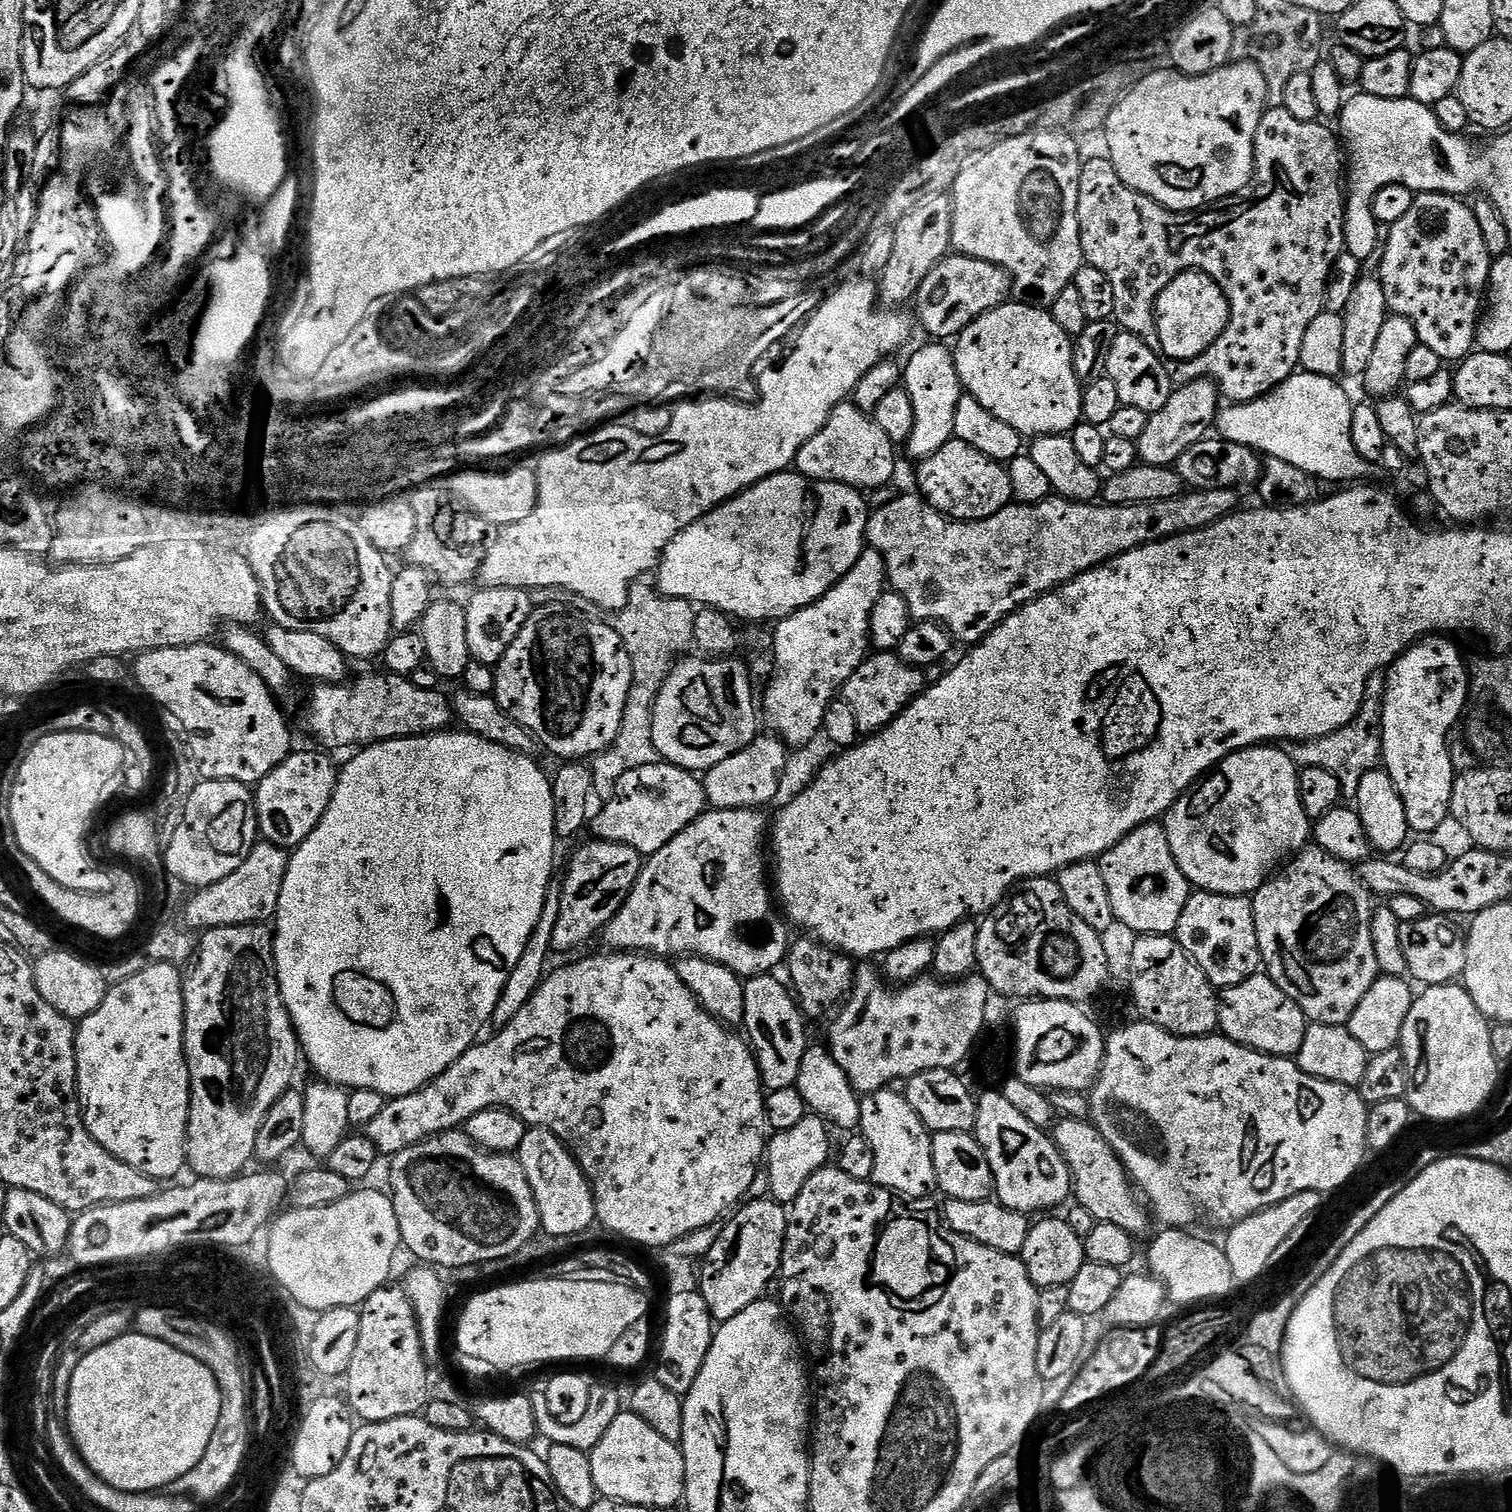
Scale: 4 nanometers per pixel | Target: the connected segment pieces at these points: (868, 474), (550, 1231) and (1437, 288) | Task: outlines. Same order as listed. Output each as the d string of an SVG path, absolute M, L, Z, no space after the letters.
M851 402L839 404L830 414L830 418L802 446L794 461L795 471L808 480L825 480L835 484L845 484L857 490L864 488L884 488L896 472L897 445L893 444L882 426L867 413Z
M529 1127L525 1131L518 1149L518 1159L526 1170L526 1178L530 1182L530 1190L534 1190L534 1198L540 1215L540 1228L550 1236L580 1236L584 1234L596 1220L596 1199L592 1196L592 1186L584 1171L577 1164L572 1153L564 1147L564 1143L549 1128Z
M1421 192L1413 199L1410 210L1406 210L1406 214L1402 218L1398 218L1398 222L1394 222L1387 229L1388 245L1383 245L1380 260L1380 272L1378 271L1378 279L1382 290L1386 296L1388 310L1391 315L1401 316L1412 323L1412 328L1416 332L1416 339L1419 343L1430 346L1430 350L1434 350L1434 354L1438 354L1438 358L1442 362L1459 362L1466 356L1471 356L1474 351L1476 342L1476 326L1482 315L1482 305L1486 300L1486 289L1488 287L1488 275L1492 269L1493 256L1486 250L1486 242L1482 239L1482 230L1478 226L1478 218L1475 211L1471 207L1468 208L1463 199L1446 196L1442 192Z

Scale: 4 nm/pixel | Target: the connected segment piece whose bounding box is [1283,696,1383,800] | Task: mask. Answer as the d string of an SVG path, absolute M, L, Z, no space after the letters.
M1367 697L1360 706L1359 714L1342 730L1334 731L1322 739L1293 741L1283 749L1299 769L1316 767L1334 774L1341 793L1350 800L1355 799L1358 783L1368 772L1377 769L1383 757L1383 703L1379 697Z

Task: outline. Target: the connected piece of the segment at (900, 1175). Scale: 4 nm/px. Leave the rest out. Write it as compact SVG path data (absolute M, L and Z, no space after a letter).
M896 1090L869 1092L860 1101L859 1131L868 1140L871 1150L874 1150L874 1174L871 1181L879 1188L885 1188L886 1191L901 1198L920 1202L923 1196L937 1191L934 1158L932 1157L932 1136L918 1118L918 1114L914 1114L907 1095L900 1093L899 1096L898 1093L892 1091Z

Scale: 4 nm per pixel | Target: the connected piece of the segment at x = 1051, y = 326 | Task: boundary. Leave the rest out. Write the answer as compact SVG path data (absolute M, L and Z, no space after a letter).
M1005 302L998 308L989 308L988 311L983 312L971 324L965 326L960 331L959 336L955 337L954 355L956 357L956 369L960 375L961 385L966 389L967 395L978 398L978 402L982 402L982 406L986 406L986 410L990 410L990 414L994 414L994 418L998 418L998 422L1004 422L1006 426L1010 426L1015 432L1019 432L1021 437L1063 436L1071 433L1072 429L1081 423L1082 420L1080 414L1081 393L1079 391L1068 392L1071 388L1075 389L1077 387L1076 375L1072 369L1073 343L1073 337L1068 336L1066 330L1062 330L1062 326L1058 326L1058 322L1054 322L1051 311L1043 308L1032 308L1029 304L1021 304L1019 302Z

